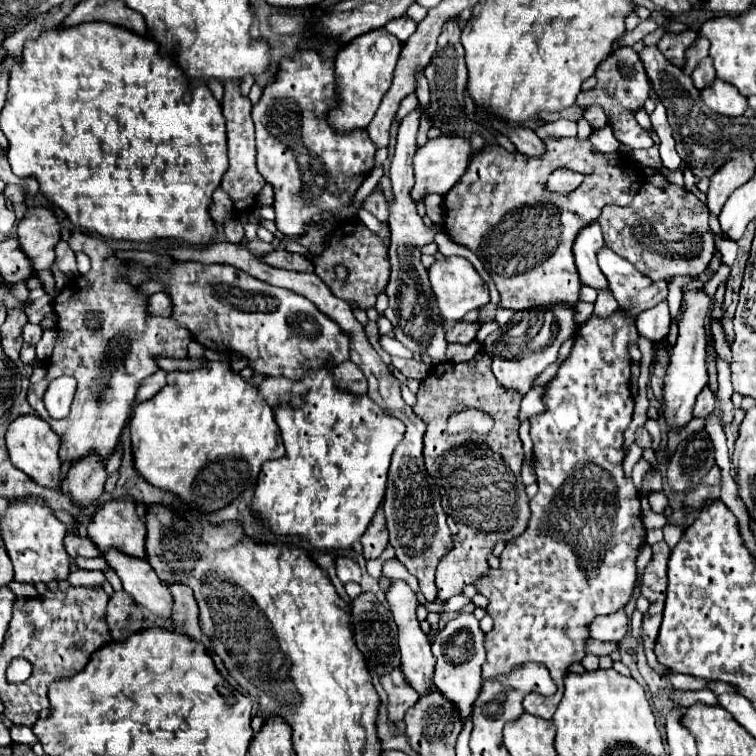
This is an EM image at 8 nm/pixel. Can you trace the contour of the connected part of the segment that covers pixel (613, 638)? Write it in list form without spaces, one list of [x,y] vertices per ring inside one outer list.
[[[625,612],[597,616],[589,626],[589,636],[601,642],[619,642],[627,634],[627,622]]]

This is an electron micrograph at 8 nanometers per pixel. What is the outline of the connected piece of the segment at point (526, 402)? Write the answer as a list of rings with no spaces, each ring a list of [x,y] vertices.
[[[531,388],[523,400],[521,400],[521,408],[519,408],[519,422],[525,422],[527,418],[531,418],[533,414],[537,414],[537,410],[543,410],[543,402],[541,402],[541,388]]]

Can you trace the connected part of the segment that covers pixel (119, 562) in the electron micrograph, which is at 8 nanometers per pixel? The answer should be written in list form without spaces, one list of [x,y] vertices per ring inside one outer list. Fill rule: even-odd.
[[[121,552],[105,554],[109,566],[123,582],[123,590],[133,596],[139,606],[145,606],[157,616],[169,618],[173,612],[173,596],[169,588],[155,576],[147,560],[131,560]]]

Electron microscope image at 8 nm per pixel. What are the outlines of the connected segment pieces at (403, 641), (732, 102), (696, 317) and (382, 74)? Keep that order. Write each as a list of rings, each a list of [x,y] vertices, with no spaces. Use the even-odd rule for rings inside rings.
[[[391,578],[389,580],[389,586],[385,590],[385,600],[389,604],[389,610],[393,614],[393,620],[395,624],[399,626],[399,652],[401,652],[401,668],[403,668],[403,674],[407,674],[407,680],[409,684],[419,692],[419,694],[425,694],[429,690],[429,686],[433,684],[431,678],[433,678],[433,668],[435,668],[435,656],[431,652],[431,642],[429,642],[429,636],[421,630],[419,626],[419,620],[417,620],[417,596],[415,592],[409,588],[407,582],[403,580],[395,580]]]
[[[715,80],[701,92],[701,100],[717,114],[723,116],[741,116],[747,110],[747,98],[741,96],[731,84],[723,80]]]
[[[703,272],[701,276],[693,278],[693,284],[689,284],[685,288],[685,296],[683,300],[687,302],[687,308],[683,312],[683,318],[679,322],[679,338],[677,344],[671,350],[671,358],[669,358],[669,370],[667,370],[667,384],[665,384],[665,404],[663,404],[663,412],[667,418],[669,428],[673,426],[683,426],[687,424],[693,416],[693,404],[697,394],[701,392],[703,386],[707,386],[707,368],[705,368],[705,330],[703,330],[703,320],[709,308],[709,296],[705,296],[701,292],[703,284],[707,282],[707,272]]]
[[[385,28],[365,32],[353,38],[349,44],[345,44],[343,52],[339,54],[339,60],[335,60],[335,80],[337,80],[335,98],[339,98],[337,108],[333,112],[331,110],[327,112],[327,122],[335,132],[349,134],[355,128],[367,128],[367,124],[373,120],[381,104],[381,98],[391,86],[399,52],[401,42],[395,36],[391,36]]]

